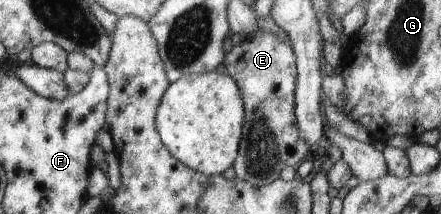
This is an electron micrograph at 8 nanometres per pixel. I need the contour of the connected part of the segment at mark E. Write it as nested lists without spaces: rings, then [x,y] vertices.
[[[261,29],[227,52],[223,66],[238,83],[244,104],[242,137],[233,164],[236,178],[260,187],[279,179],[279,173],[286,166],[297,169],[297,164],[305,160],[309,145],[298,133],[294,113],[298,69],[293,47]]]

